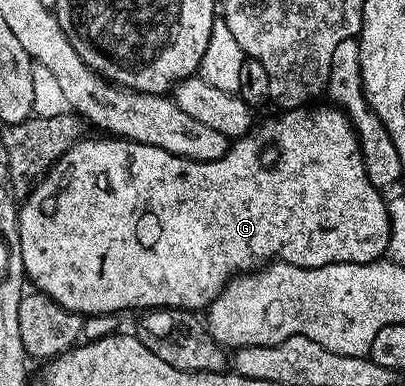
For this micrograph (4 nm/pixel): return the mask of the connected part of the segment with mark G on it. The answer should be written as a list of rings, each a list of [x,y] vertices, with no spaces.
[[[304,106],[285,109],[274,119],[250,131],[245,138],[236,140],[229,152],[215,161],[197,163],[167,153],[158,147],[132,143],[129,139],[116,137],[83,137],[74,147],[67,149],[63,157],[52,167],[49,174],[33,188],[20,204],[17,212],[17,228],[21,242],[21,256],[28,282],[42,291],[51,301],[63,305],[82,317],[94,315],[116,316],[117,311],[142,309],[178,309],[185,313],[197,313],[208,308],[219,297],[221,290],[242,273],[248,273],[270,261],[290,263],[296,267],[322,267],[332,263],[375,263],[389,249],[389,204],[386,196],[375,185],[371,185],[361,156],[361,143],[353,131],[353,122],[336,106]]]

